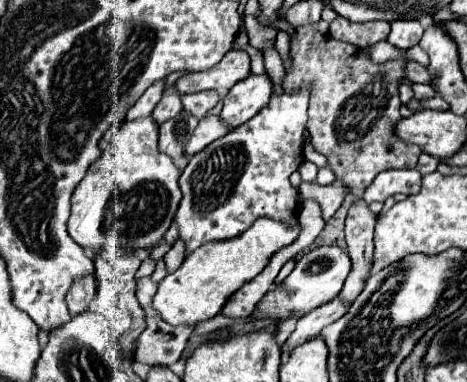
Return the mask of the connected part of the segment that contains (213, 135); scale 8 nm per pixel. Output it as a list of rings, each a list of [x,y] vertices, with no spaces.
[[[205,115],[201,121],[199,121],[199,125],[197,125],[197,129],[195,129],[195,133],[191,135],[191,139],[189,139],[189,143],[185,145],[185,153],[187,155],[195,155],[195,153],[199,153],[203,147],[207,147],[209,143],[213,143],[215,139],[219,139],[219,137],[223,137],[223,135],[227,135],[229,133],[229,129],[225,129],[225,123],[221,123],[221,119],[217,117],[217,115]]]

